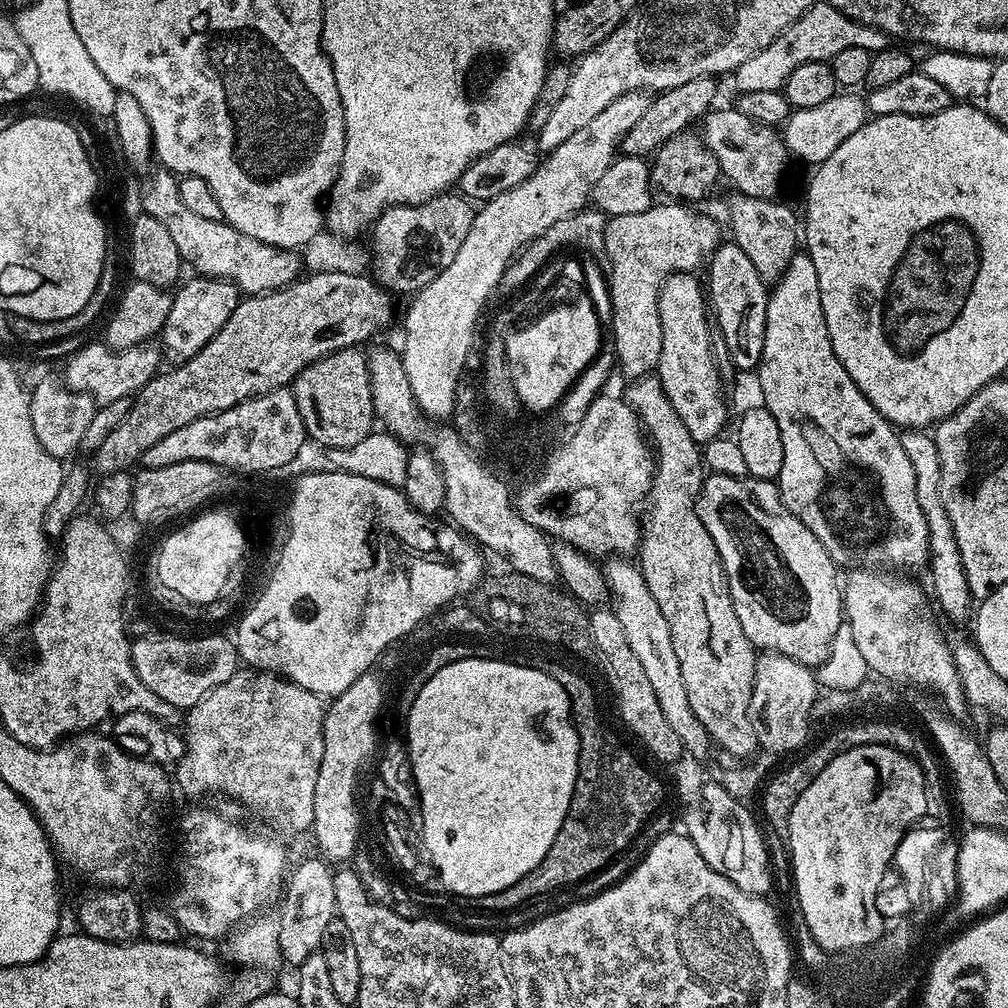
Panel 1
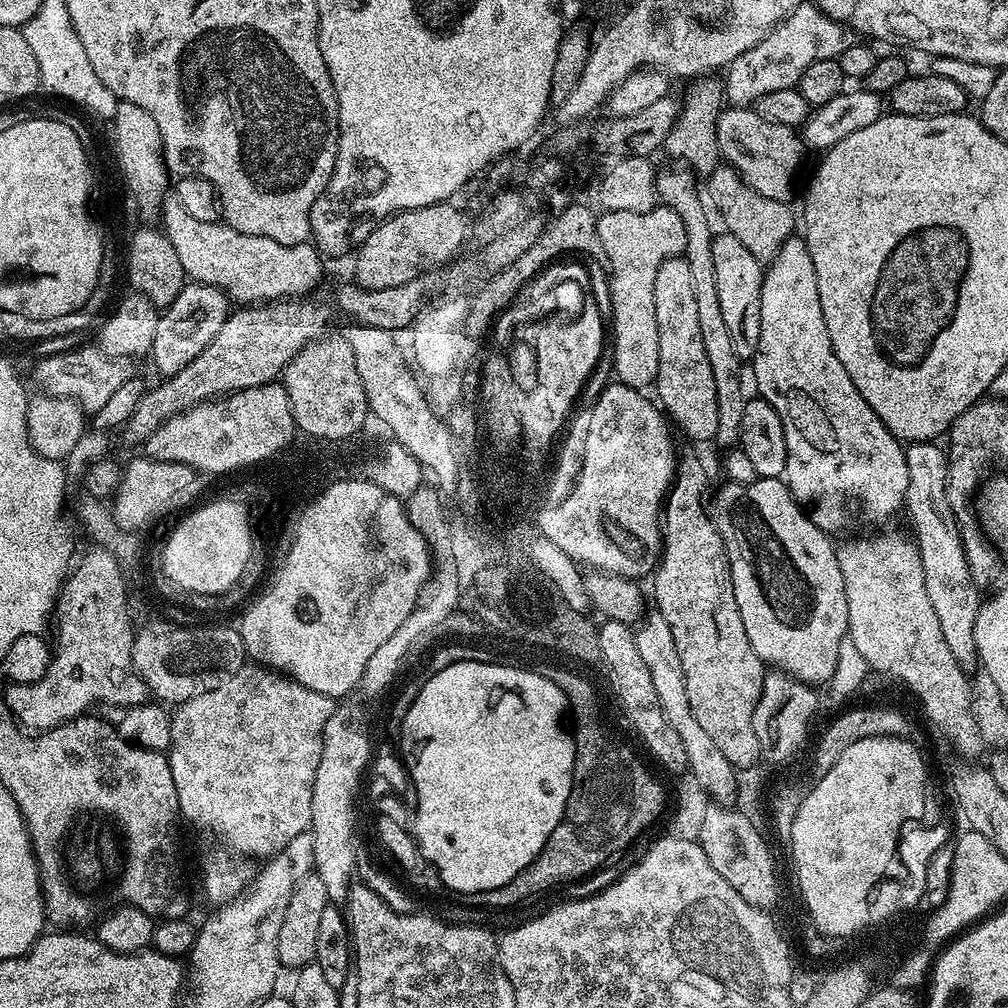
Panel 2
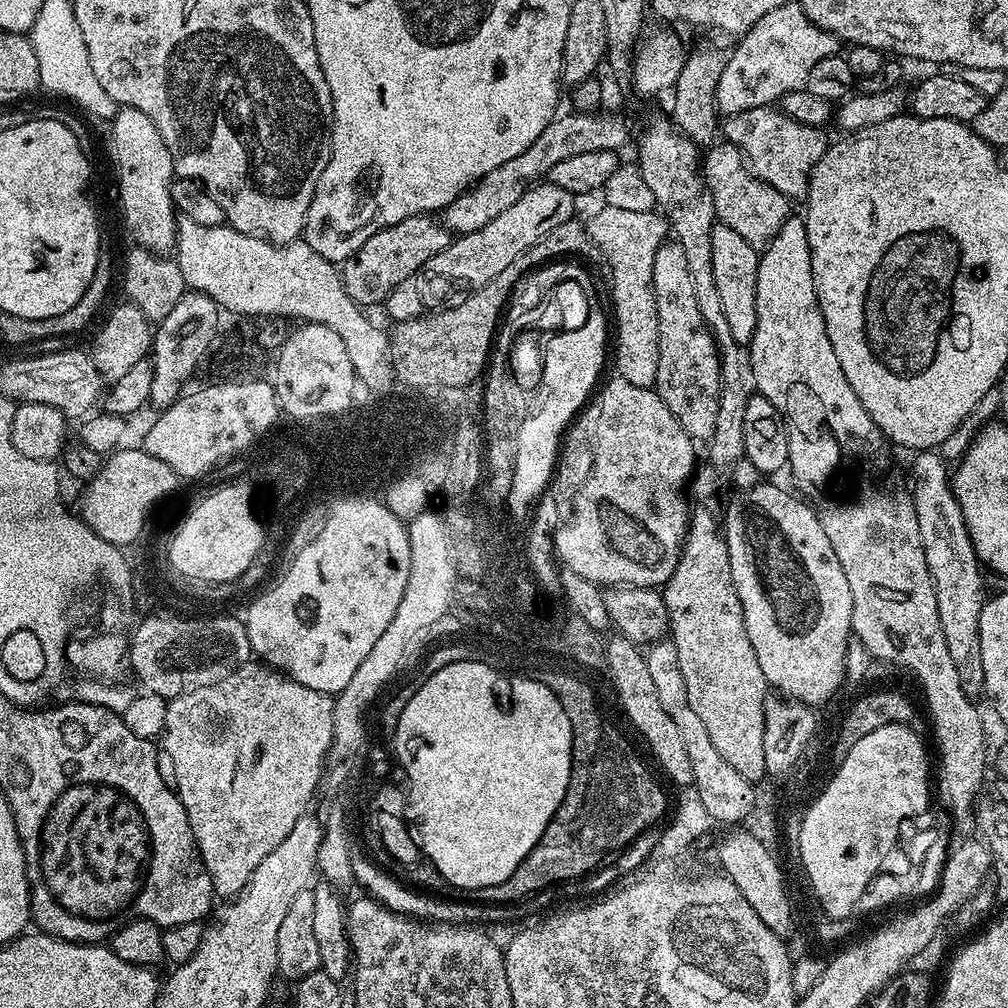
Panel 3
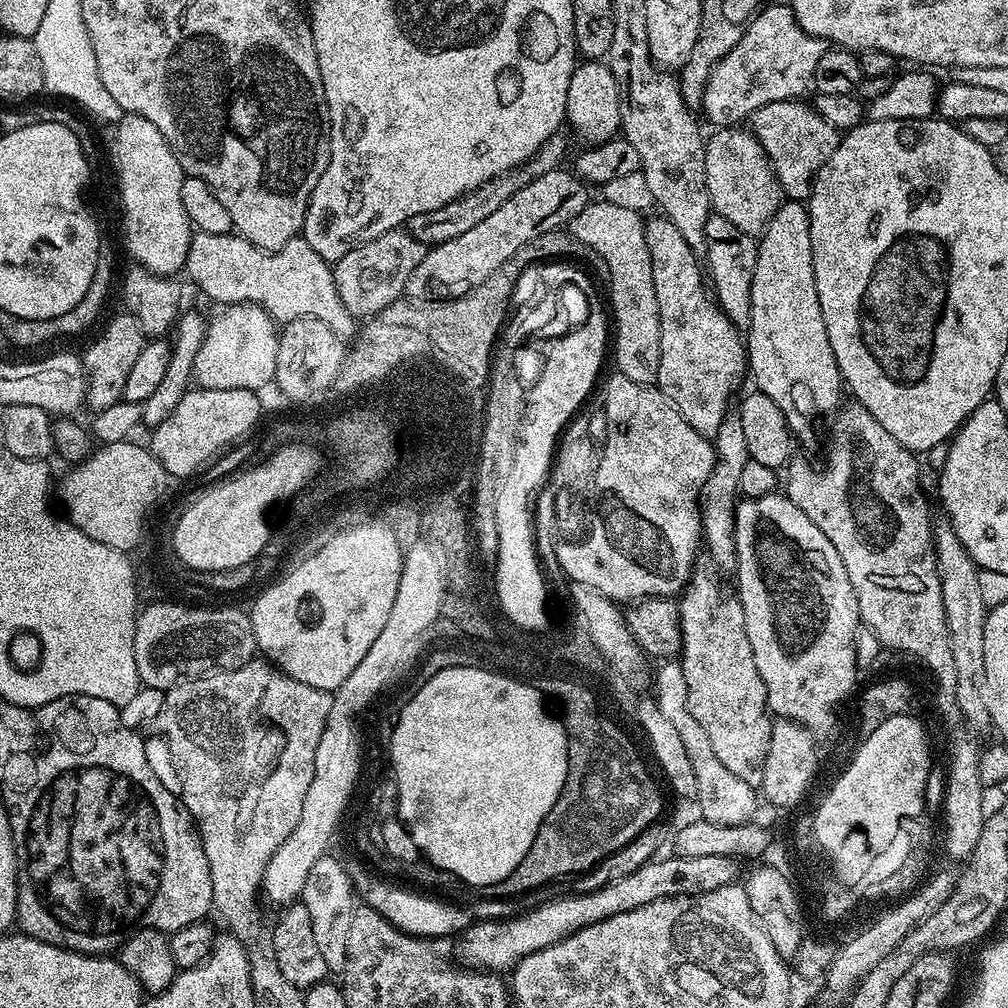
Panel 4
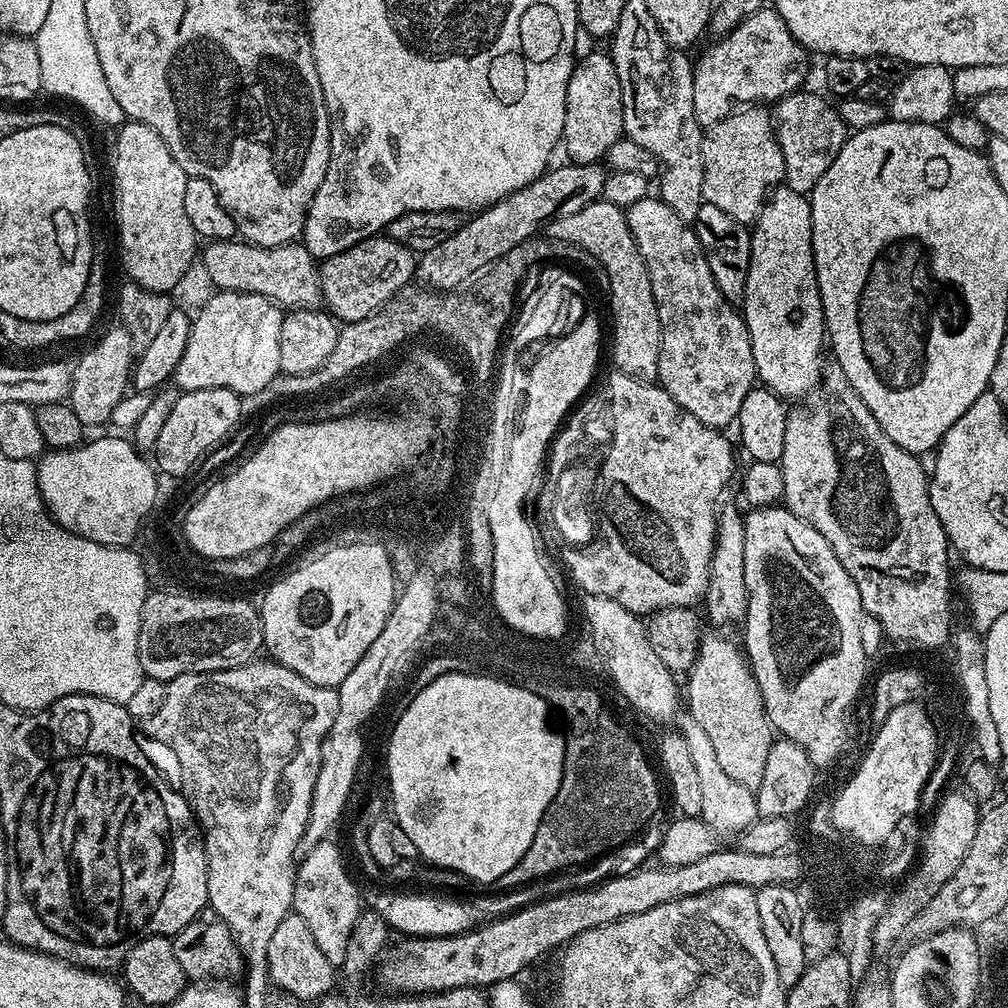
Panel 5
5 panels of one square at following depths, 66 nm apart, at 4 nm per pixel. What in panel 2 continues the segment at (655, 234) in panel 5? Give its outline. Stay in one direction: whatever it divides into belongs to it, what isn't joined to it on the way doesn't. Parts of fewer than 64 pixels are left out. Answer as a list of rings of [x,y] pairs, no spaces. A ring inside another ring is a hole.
[[[670,256],[662,262],[662,266],[658,266],[658,275],[654,278],[654,318],[658,322],[655,399],[670,417],[671,423],[675,427],[677,424],[690,439],[715,441],[718,430],[718,394],[714,394],[714,370],[710,370],[710,358],[706,358],[706,346],[702,346],[702,330],[698,330],[698,313],[694,303],[690,266],[683,256]]]

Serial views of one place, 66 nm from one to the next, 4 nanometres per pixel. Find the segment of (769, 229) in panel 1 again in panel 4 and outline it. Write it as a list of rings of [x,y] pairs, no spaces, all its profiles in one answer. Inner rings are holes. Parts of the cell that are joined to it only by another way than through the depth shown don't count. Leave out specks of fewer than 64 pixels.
[[[733,126],[713,133],[707,137],[704,146],[706,190],[710,194],[713,213],[738,226],[738,230],[759,237],[782,203],[780,183],[772,172],[772,164],[751,131]]]

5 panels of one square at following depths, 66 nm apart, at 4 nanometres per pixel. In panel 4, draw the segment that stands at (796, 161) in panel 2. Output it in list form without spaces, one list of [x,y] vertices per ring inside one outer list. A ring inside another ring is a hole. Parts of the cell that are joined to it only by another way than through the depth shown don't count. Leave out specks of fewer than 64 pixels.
[[[800,98],[770,102],[766,106],[754,110],[754,114],[750,118],[750,131],[758,143],[764,147],[766,158],[772,164],[772,172],[780,183],[781,193],[787,199],[801,202],[807,201],[808,197],[812,195],[812,180],[818,174],[818,170],[822,170],[826,158],[830,158],[830,154],[834,154],[834,150],[838,150],[842,135],[841,129],[830,126],[830,122],[826,122],[826,118],[822,118],[822,114],[818,114],[811,103],[803,104],[804,102]]]

